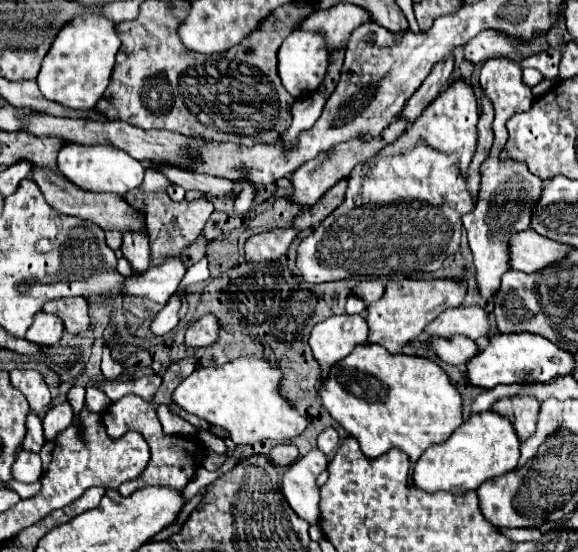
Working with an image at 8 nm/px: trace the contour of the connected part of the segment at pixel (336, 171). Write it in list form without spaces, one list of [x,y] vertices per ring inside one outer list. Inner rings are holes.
[[[398,116],[394,122],[390,122],[390,126],[384,128],[384,134],[380,134],[380,138],[370,138],[368,142],[342,142],[340,146],[336,146],[336,154],[328,154],[328,158],[316,158],[316,162],[306,162],[304,166],[300,166],[300,170],[296,170],[292,174],[292,200],[300,202],[300,204],[316,204],[336,182],[350,178],[352,170],[356,164],[364,164],[368,160],[372,160],[372,156],[376,156],[386,144],[394,142],[404,130],[408,128],[408,122],[402,120],[402,116]]]

